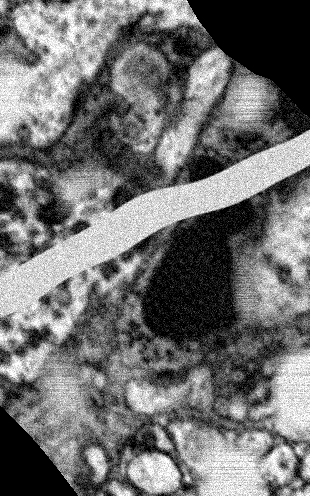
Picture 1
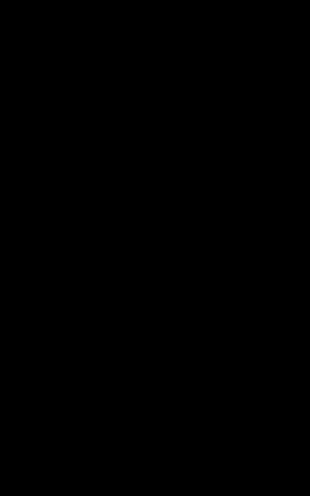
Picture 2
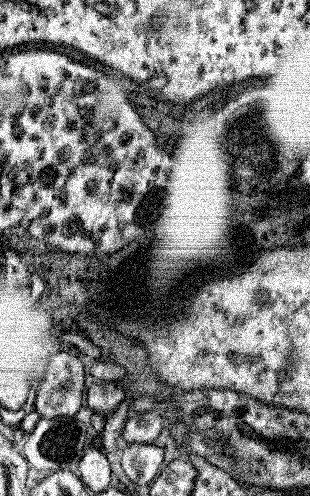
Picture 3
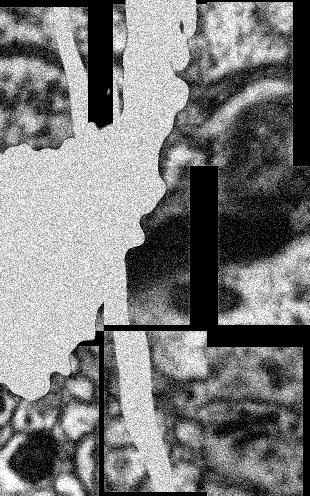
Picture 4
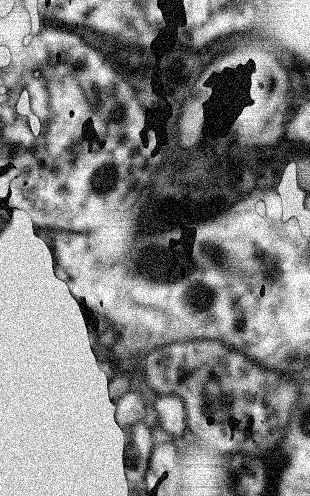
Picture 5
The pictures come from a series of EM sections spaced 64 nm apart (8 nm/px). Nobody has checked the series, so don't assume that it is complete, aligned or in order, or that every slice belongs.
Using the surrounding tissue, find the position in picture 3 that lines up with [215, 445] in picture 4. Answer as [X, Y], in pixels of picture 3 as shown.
[208, 432]

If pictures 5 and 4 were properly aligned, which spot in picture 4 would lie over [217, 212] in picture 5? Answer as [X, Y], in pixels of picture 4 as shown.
[276, 237]

